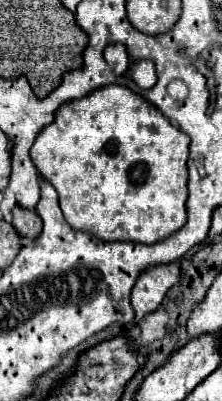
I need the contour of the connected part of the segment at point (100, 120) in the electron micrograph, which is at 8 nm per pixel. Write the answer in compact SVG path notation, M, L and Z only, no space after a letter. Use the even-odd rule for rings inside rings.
M108 85L102 89L94 89L94 93L90 93L88 97L82 97L78 101L68 101L66 105L58 107L56 113L56 121L52 125L48 125L36 139L34 145L30 149L30 157L34 161L34 165L38 167L38 173L54 185L54 189L60 195L60 209L64 213L64 219L68 221L68 225L76 231L84 231L90 233L98 239L104 241L136 241L136 243L156 243L162 241L166 237L170 237L172 233L180 231L186 223L186 197L188 197L188 147L190 147L190 139L186 137L186 133L182 133L178 127L174 127L166 117L162 117L160 109L156 105L150 105L144 97L140 97L138 93L130 91L128 87L120 87L120 85Z

